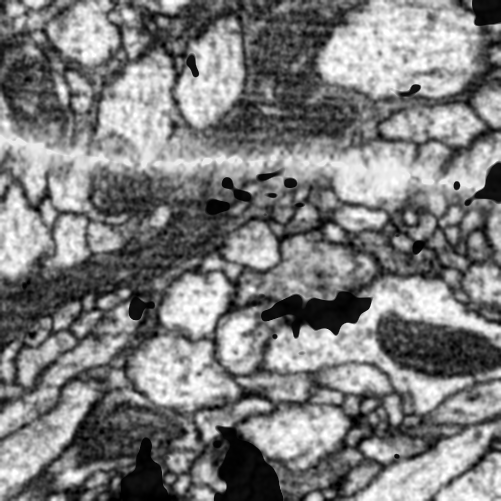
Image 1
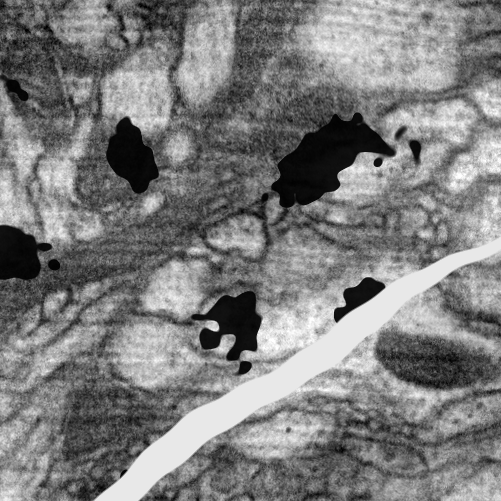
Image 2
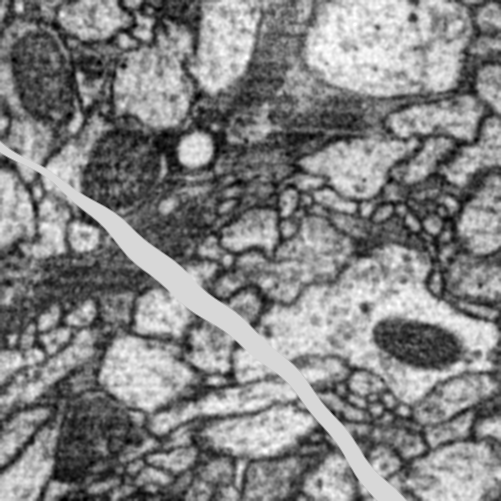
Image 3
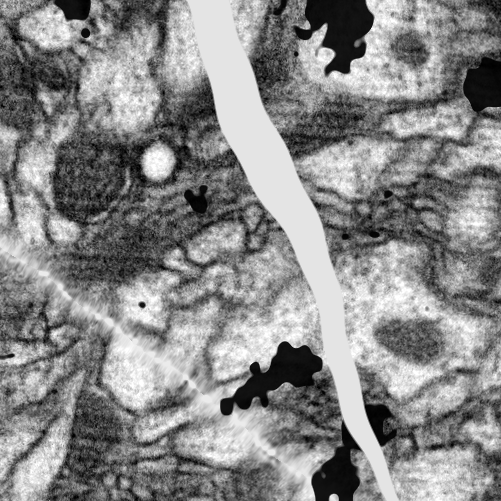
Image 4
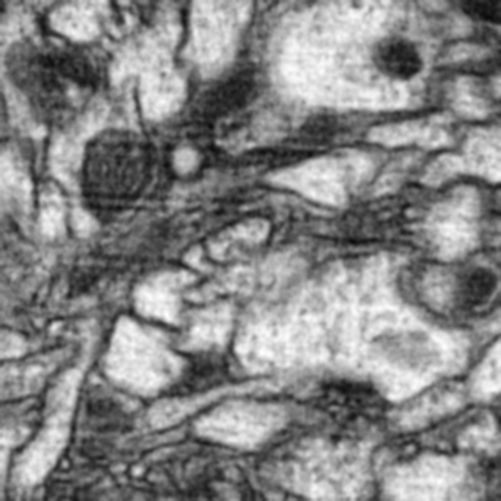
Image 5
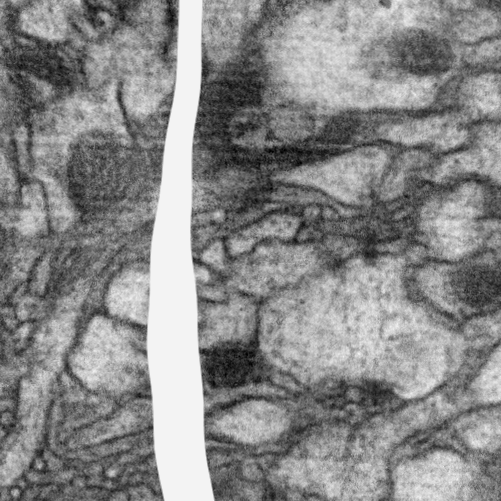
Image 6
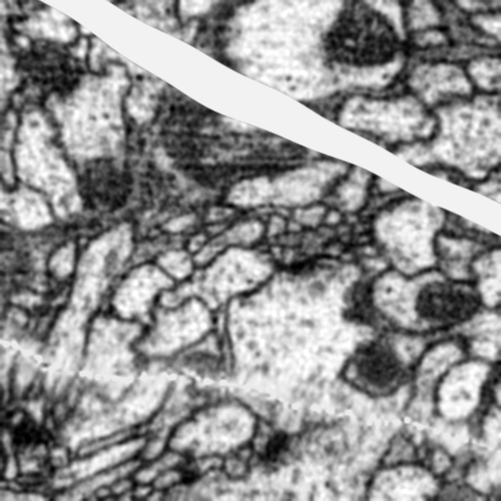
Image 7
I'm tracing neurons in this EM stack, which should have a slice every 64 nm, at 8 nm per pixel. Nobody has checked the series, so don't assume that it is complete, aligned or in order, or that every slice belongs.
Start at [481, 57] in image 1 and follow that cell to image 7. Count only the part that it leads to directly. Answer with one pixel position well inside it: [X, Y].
[311, 37]

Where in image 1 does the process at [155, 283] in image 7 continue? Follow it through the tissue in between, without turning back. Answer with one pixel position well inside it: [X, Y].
[194, 303]

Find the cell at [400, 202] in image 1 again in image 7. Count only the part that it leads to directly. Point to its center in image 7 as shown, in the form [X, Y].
[302, 187]

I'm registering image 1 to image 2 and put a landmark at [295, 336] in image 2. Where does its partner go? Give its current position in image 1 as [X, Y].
[310, 350]

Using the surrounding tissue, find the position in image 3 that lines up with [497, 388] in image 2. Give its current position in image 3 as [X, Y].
[497, 369]

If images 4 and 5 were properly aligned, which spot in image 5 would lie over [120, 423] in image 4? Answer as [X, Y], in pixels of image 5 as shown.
[130, 412]

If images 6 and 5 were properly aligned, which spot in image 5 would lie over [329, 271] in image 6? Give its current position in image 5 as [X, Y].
[303, 273]

